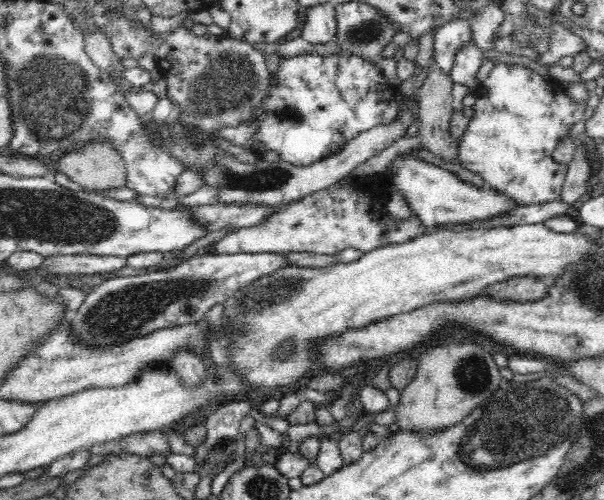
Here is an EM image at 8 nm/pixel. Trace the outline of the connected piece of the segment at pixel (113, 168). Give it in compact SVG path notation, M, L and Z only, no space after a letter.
M97 139L81 149L64 154L54 164L55 170L65 173L71 181L78 183L85 190L103 193L106 189L121 187L126 184L126 163L121 154L107 141Z

